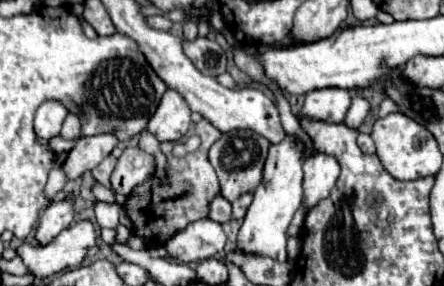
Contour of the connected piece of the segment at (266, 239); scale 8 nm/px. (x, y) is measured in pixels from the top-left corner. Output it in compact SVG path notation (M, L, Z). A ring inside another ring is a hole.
M286 135L278 145L270 145L270 153L264 167L264 179L254 191L254 201L238 231L236 249L242 253L256 253L286 261L286 229L302 203L302 163L304 163L304 143L298 137Z

